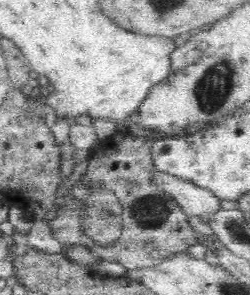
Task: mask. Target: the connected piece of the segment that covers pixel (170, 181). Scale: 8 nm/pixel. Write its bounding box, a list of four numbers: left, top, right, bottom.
[155,171,221,222]

